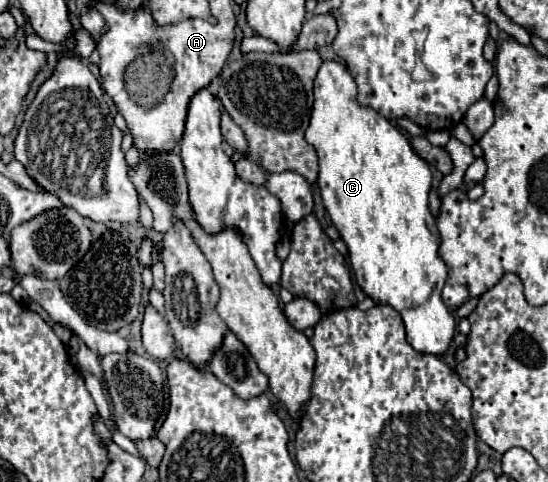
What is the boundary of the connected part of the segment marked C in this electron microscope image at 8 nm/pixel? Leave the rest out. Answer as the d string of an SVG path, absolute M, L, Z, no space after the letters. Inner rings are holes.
M335 60L323 62L317 72L315 104L309 128L305 130L305 140L319 156L319 192L333 226L347 246L357 286L375 304L387 304L399 312L407 328L407 340L419 354L445 354L453 342L457 322L441 300L447 266L437 254L439 236L435 218L429 210L431 170L427 162L413 152L407 136L395 124L387 122L373 108L365 108L357 102L357 84L353 76Z

